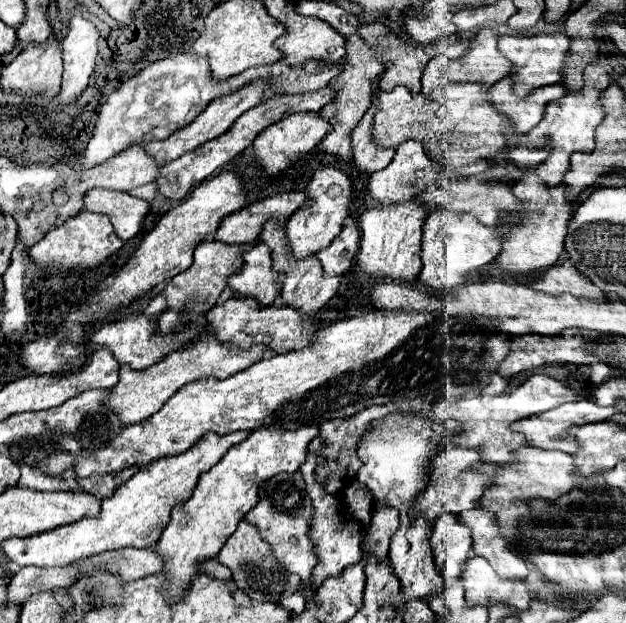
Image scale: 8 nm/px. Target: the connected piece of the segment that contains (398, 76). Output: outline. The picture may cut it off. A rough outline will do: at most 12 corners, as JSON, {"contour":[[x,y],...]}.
{"contour":[[381,22],[359,36],[385,66],[381,90],[421,92],[433,44],[405,44]]}

